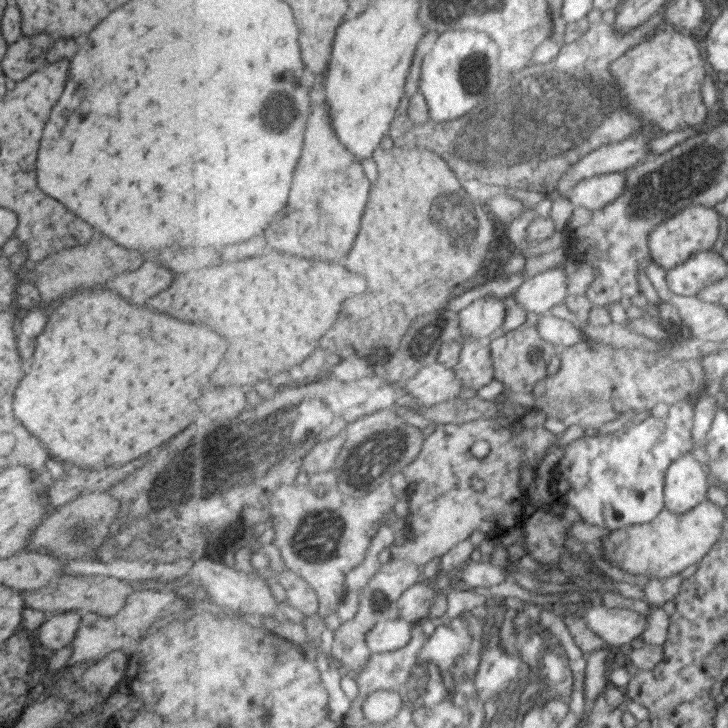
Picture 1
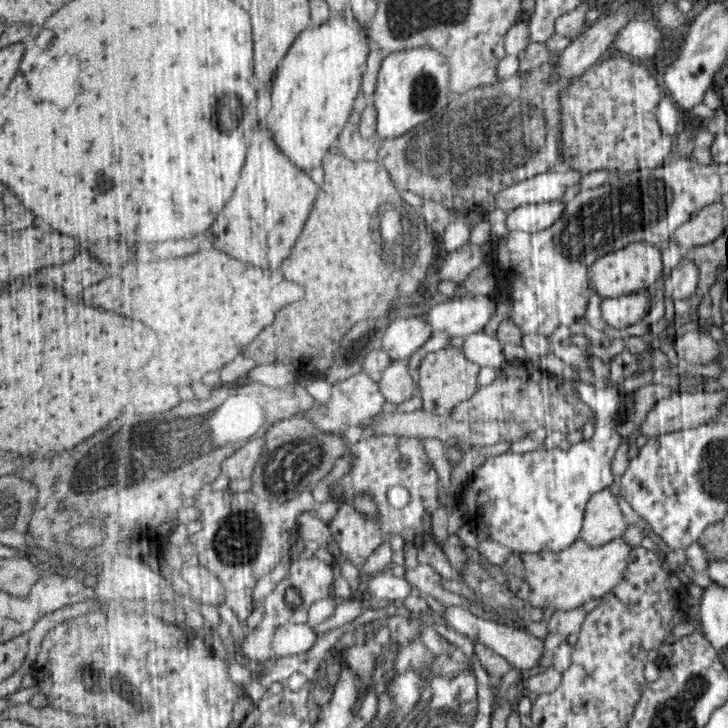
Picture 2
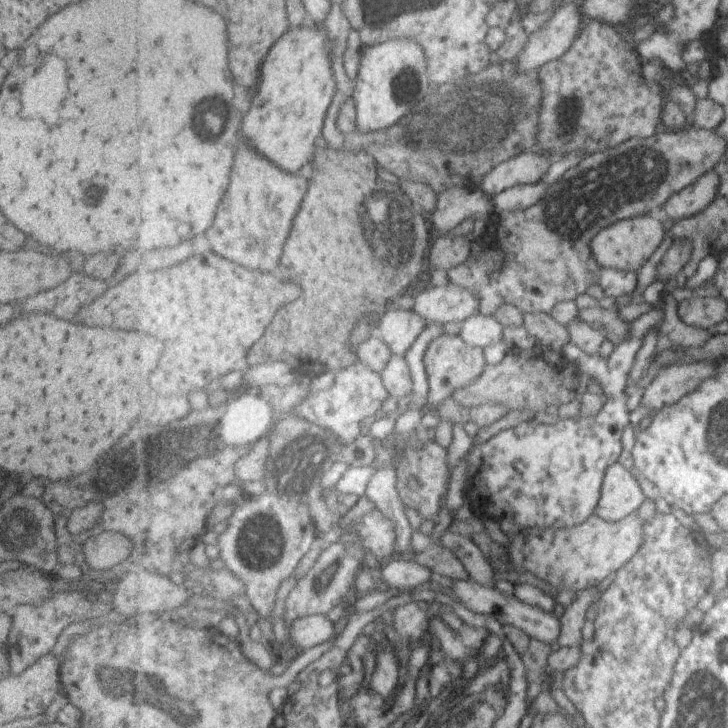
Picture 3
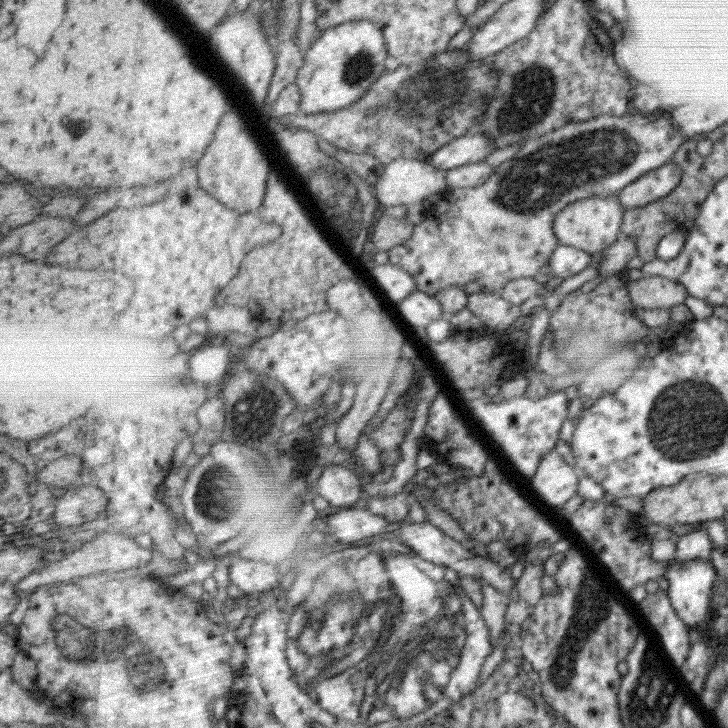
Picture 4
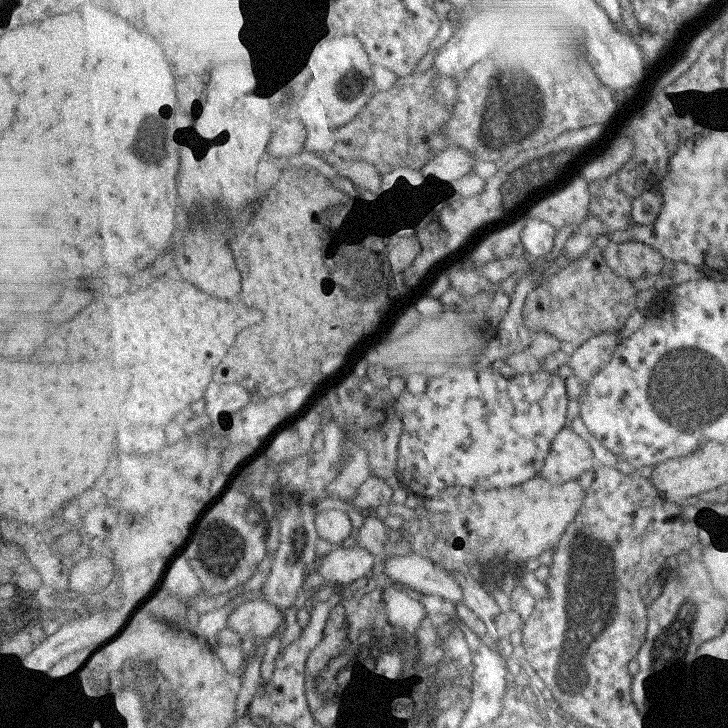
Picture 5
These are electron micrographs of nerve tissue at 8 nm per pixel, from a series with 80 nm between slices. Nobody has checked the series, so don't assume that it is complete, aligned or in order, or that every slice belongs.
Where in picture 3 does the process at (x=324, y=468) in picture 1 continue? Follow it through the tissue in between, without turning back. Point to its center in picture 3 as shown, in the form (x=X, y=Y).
(x=251, y=469)

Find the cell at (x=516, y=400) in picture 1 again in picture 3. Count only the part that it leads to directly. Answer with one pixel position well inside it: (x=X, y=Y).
(x=452, y=364)

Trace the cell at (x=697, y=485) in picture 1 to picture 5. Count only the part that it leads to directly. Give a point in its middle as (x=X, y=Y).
(x=571, y=456)

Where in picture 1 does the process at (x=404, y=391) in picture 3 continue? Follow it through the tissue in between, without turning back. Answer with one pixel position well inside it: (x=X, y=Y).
(x=476, y=367)

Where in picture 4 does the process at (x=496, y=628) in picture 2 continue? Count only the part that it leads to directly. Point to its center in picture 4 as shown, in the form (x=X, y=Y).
(x=429, y=540)

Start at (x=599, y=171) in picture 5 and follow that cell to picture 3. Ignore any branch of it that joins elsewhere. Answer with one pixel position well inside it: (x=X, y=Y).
(x=691, y=201)

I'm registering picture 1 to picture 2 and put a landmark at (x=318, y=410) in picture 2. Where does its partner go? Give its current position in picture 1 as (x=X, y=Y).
(x=388, y=404)

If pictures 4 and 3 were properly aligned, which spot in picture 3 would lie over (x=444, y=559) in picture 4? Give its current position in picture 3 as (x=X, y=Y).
(x=478, y=609)

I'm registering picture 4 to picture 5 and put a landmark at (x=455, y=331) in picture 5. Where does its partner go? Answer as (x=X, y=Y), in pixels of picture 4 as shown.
(x=457, y=356)

